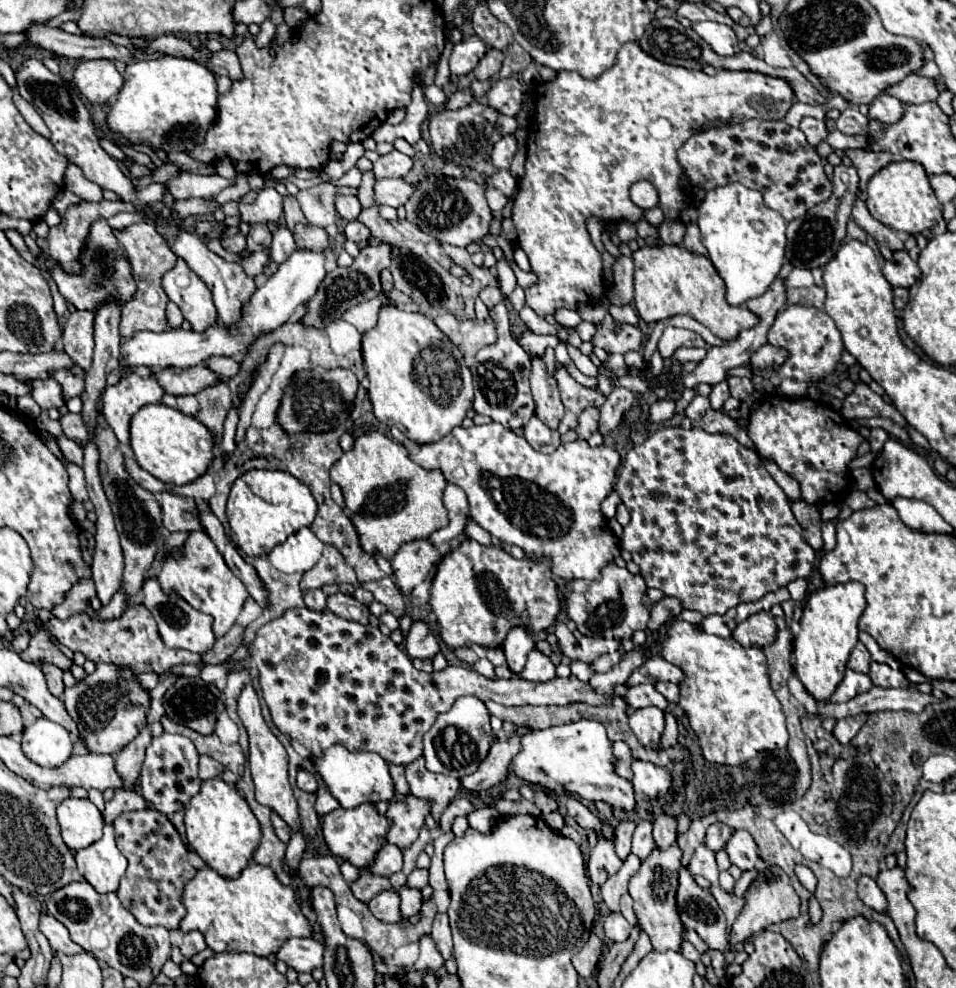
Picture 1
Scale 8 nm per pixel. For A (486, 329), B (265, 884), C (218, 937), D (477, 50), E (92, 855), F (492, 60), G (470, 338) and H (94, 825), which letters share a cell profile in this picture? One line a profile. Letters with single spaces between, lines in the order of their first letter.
A G
B C
D
E
F
H

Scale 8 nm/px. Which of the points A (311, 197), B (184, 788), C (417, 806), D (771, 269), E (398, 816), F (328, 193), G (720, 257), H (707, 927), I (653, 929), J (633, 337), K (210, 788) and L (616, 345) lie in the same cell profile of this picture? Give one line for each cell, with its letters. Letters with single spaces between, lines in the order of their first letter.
A F
B
C E
D G
H
I
J L
K

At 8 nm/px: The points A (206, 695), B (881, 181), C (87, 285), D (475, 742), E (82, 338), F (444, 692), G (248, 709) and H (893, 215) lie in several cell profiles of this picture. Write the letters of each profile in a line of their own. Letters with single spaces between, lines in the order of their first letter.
A
B H
C
D
E
F
G

